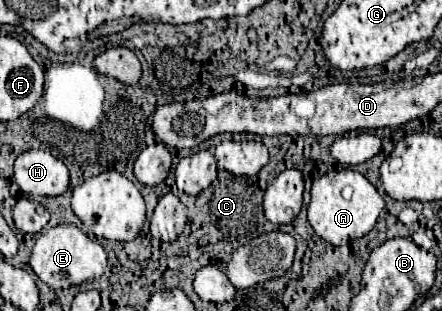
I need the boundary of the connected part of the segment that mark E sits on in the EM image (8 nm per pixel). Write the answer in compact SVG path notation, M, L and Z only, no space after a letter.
M61 224L61 226L53 226L37 236L37 242L31 250L29 266L47 286L51 286L55 290L69 288L73 284L81 284L81 282L101 276L107 266L107 252L97 240L91 240L75 224Z

